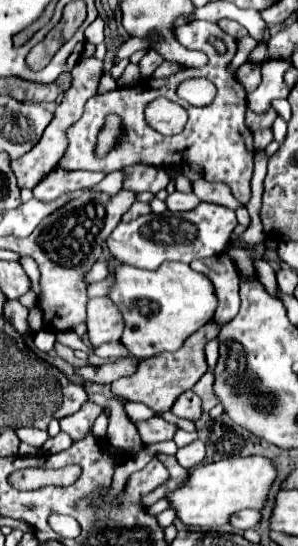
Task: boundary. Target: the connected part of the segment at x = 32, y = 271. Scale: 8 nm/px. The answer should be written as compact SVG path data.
M21 256L19 263L23 266L25 273L29 277L32 283L32 288L36 293L37 297L41 296L39 280L40 280L40 273L36 262L27 256Z

